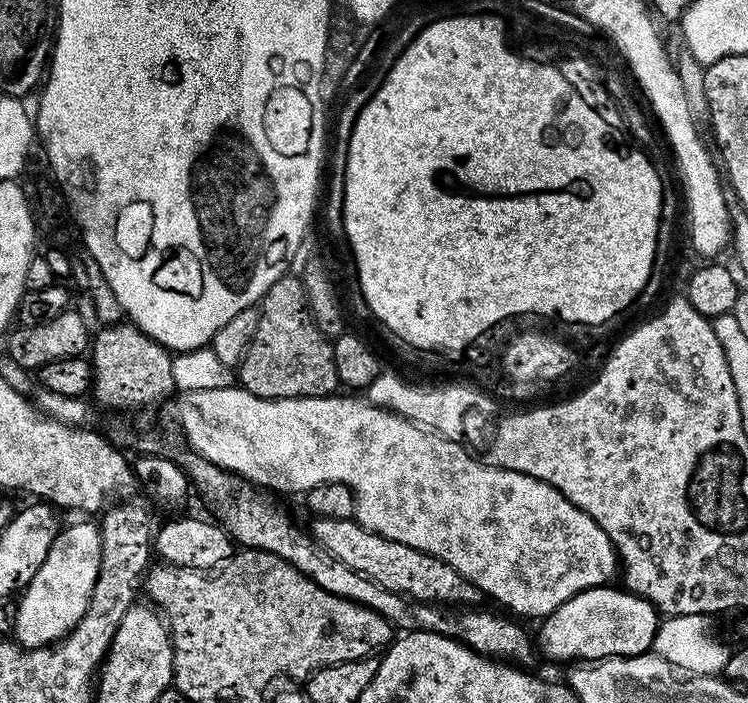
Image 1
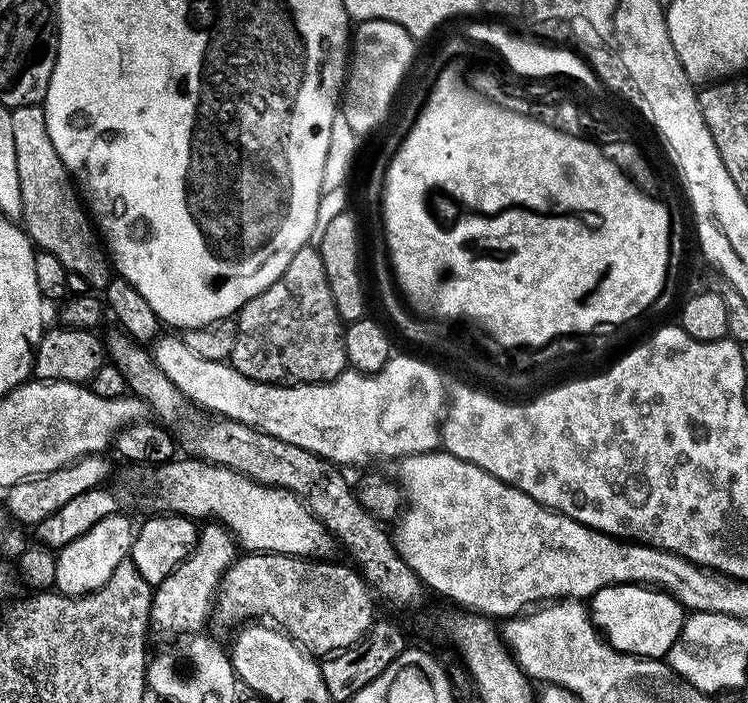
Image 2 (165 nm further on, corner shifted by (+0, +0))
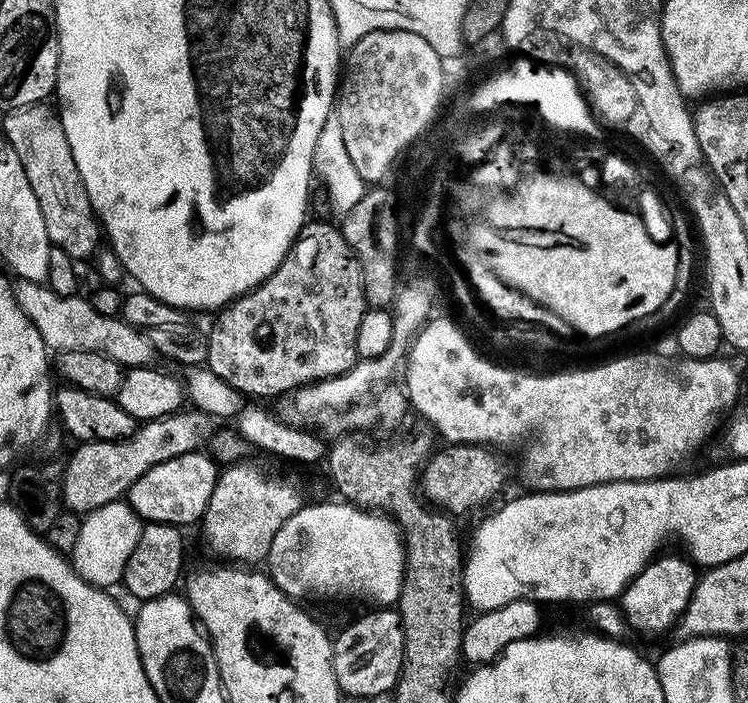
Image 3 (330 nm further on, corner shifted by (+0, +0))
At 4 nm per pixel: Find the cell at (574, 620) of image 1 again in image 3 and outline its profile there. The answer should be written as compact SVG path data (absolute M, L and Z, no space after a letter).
M660 554L646 565L629 582L618 600L618 607L628 622L629 629L640 632L664 632L673 627L686 610L690 598L696 589L698 579L697 565L691 559L680 556Z

